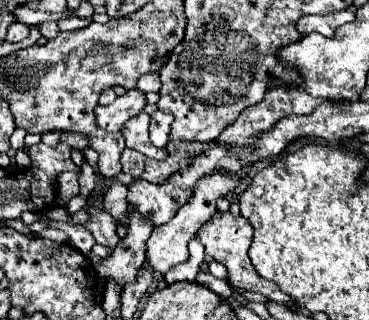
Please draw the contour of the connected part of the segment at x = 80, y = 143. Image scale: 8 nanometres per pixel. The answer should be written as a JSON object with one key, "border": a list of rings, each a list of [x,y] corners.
{"border":[[[68,131],[68,133],[64,133],[62,135],[62,139],[60,141],[64,141],[64,143],[68,143],[68,145],[72,145],[74,149],[78,149],[78,151],[82,151],[82,149],[86,149],[88,147],[88,141],[84,141],[84,135],[82,133],[72,133],[72,131]]]}

